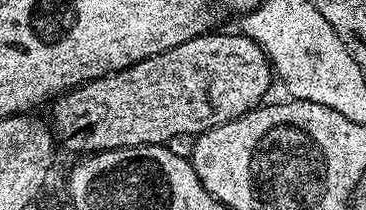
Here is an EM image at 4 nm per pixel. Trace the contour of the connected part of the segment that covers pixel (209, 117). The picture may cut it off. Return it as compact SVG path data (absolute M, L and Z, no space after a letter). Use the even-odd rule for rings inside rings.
M240 31L200 33L179 47L171 47L154 57L143 59L119 73L109 73L85 85L68 90L56 98L51 128L56 140L77 155L106 153L109 149L128 149L131 145L165 145L173 135L206 133L228 121L250 113L266 100L275 74L268 55L259 43Z

